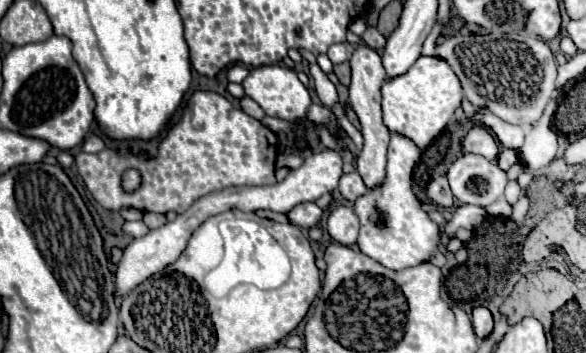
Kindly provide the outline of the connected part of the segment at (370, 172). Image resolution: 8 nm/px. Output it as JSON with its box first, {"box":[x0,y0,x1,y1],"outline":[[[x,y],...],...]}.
{"box":[349,46,389,188],"outline":[[[355,46],[351,56],[351,86],[349,86],[349,102],[359,116],[361,134],[363,134],[363,148],[357,156],[357,172],[361,174],[367,188],[375,188],[385,178],[385,164],[387,164],[387,144],[389,144],[389,130],[381,120],[381,86],[385,82],[385,70],[381,64],[381,56],[365,46]]]}

